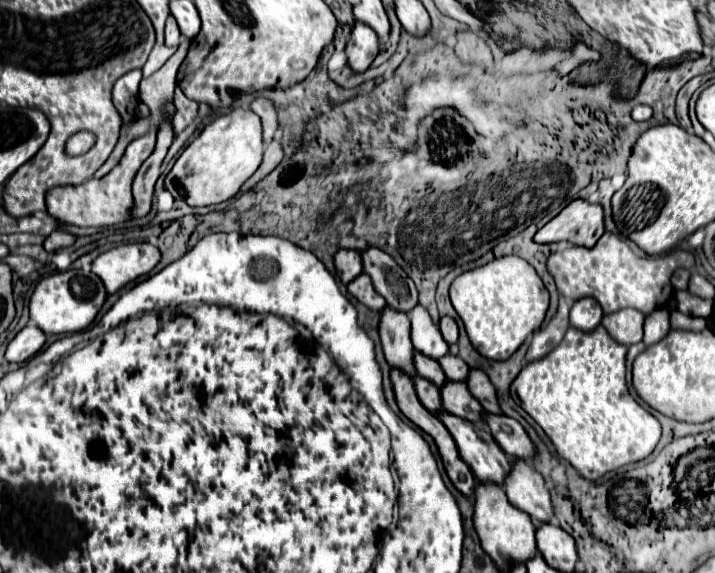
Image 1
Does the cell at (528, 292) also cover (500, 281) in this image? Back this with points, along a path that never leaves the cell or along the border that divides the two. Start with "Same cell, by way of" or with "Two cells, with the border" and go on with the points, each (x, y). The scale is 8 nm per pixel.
Same cell, by way of (514, 289)

